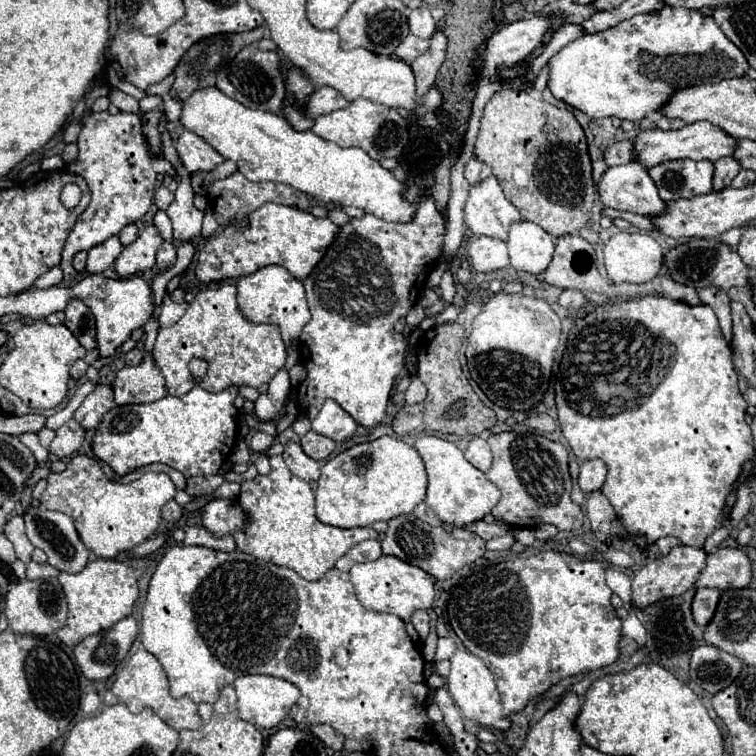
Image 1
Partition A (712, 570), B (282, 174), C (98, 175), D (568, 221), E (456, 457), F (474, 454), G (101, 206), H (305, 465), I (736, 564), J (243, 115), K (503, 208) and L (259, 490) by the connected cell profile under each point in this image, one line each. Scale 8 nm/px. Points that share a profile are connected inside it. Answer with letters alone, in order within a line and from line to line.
A I
B J
C G
D
E
F
H
K
L

